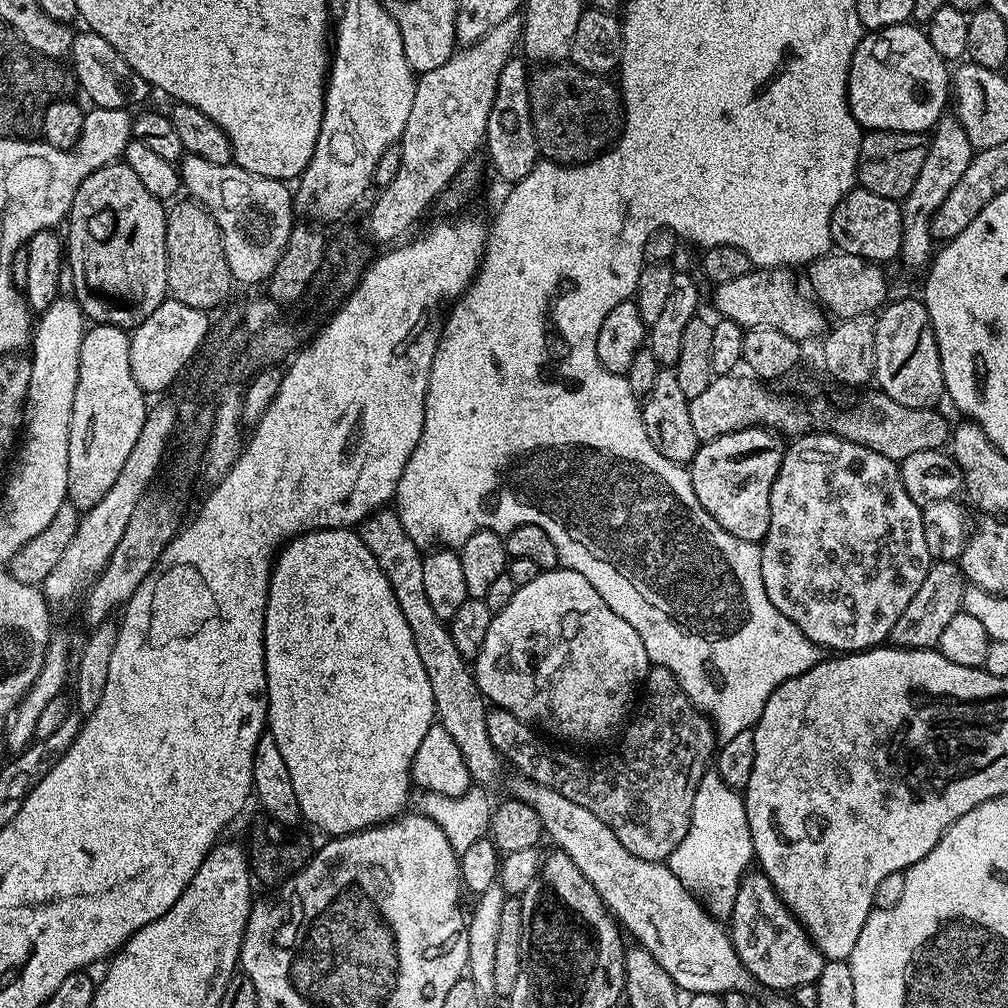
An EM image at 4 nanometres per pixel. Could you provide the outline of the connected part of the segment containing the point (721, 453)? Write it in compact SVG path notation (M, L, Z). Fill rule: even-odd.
M743 428L701 443L696 449L696 457L690 462L694 494L698 494L702 510L706 510L706 514L710 514L722 530L734 534L734 538L760 542L767 534L770 526L770 490L774 486L774 478L778 478L785 447L785 437L770 428Z

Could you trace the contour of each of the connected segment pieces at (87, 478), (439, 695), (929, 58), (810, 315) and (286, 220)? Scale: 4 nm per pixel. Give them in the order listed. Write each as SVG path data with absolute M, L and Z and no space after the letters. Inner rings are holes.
M93 323L82 338L68 459L68 500L81 510L106 498L106 490L114 486L134 442L138 442L138 434L142 434L142 422L149 410L149 405L144 404L146 393L130 372L129 337L118 326Z
M381 510L364 517L358 525L358 531L362 542L366 542L366 550L374 554L374 562L382 566L386 582L390 582L390 590L394 590L398 606L402 606L402 618L406 618L406 626L410 626L410 634L414 634L418 658L422 658L426 678L430 678L430 690L434 690L436 720L450 733L450 738L454 738L458 750L462 750L462 758L466 758L466 768L470 770L473 781L480 786L498 783L502 757L494 750L490 734L486 734L486 701L476 684L469 661L458 654L458 646L454 646L449 625L438 618L438 614L434 614L426 599L422 578L425 553L413 542L410 534L406 534L399 516L392 510Z
M915 23L899 24L898 26L886 26L879 28L877 32L868 32L858 42L854 50L854 58L850 62L850 74L848 75L848 105L854 114L856 121L860 123L861 129L871 130L874 132L923 132L935 129L936 123L945 115L944 107L950 104L950 68L949 65L930 46L930 38L923 27Z
M782 268L750 270L742 274L742 278L734 278L734 282L715 285L716 308L720 311L719 315L723 319L733 320L745 330L773 328L782 330L782 334L801 342L807 342L811 336L816 336L821 331L820 336L825 331L825 313L815 303L807 304L796 297L796 288L792 285L790 273L791 271Z
M185 155L178 164L181 183L197 203L214 218L223 236L223 252L237 283L263 283L282 258L296 223L294 196L281 180L250 175L241 167L207 162L198 155Z

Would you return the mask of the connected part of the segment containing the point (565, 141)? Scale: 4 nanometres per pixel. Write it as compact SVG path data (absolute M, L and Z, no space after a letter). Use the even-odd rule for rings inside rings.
M552 62L541 72L533 71L528 81L530 114L539 155L556 164L582 164L600 155L619 137L624 126L624 109L615 83L593 72L583 72L571 62Z

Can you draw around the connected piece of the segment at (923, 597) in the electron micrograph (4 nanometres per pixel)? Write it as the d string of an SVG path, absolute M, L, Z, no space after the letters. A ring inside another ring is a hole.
M937 560L929 568L926 578L922 578L922 586L910 598L906 610L902 610L902 618L894 622L891 643L898 648L936 648L938 638L942 638L942 630L964 607L966 581L959 563L954 560Z

